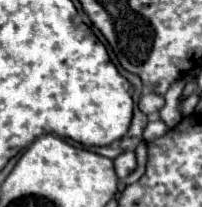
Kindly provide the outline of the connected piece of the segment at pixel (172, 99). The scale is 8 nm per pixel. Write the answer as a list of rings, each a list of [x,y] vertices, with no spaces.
[[[178,78],[178,80],[170,86],[170,90],[164,94],[166,104],[164,104],[164,108],[160,110],[160,120],[162,120],[168,128],[174,128],[174,126],[182,120],[182,114],[180,114],[180,110],[178,110],[178,98],[180,98],[184,86],[186,86],[184,78]]]

